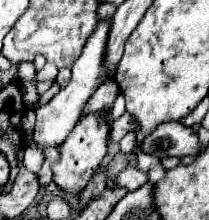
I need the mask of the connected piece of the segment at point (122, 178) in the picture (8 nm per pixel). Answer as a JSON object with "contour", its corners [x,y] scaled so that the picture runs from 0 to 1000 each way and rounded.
{"contour":[[[593,764],[593,773],[555,800],[555,818],[545,818],[545,836],[555,836],[555,845],[603,855],[612,873],[660,864],[660,855],[670,855],[670,845],[689,845],[699,827],[708,827],[699,791],[679,791],[660,764]]]}

